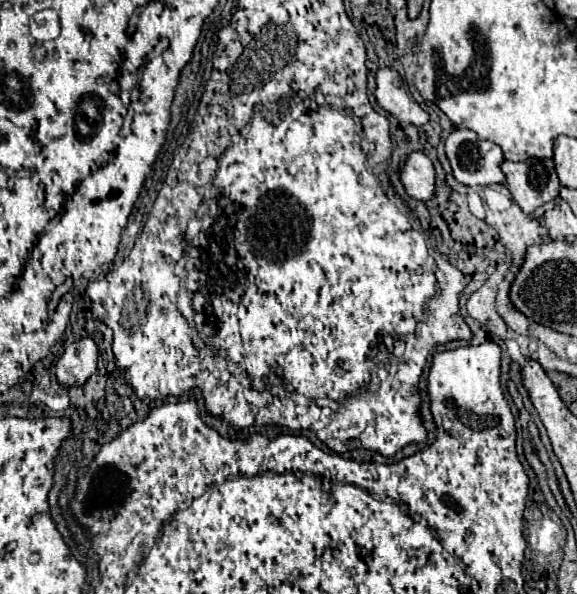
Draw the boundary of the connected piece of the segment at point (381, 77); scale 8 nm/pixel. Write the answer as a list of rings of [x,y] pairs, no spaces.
[[[384,66],[376,72],[374,96],[376,102],[400,122],[414,126],[422,126],[428,122],[428,114],[412,96],[408,96],[406,88],[402,88],[402,78],[394,68]]]

